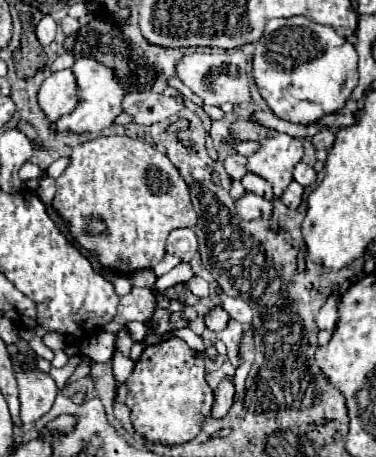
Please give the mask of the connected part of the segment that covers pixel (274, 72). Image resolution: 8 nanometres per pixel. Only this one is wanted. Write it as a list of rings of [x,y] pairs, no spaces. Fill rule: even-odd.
[[[305,16],[269,20],[255,48],[253,78],[259,94],[279,118],[295,124],[313,124],[317,118],[325,114],[339,112],[349,100],[353,88],[357,86],[357,52],[353,44],[339,36],[331,26],[317,24]]]

